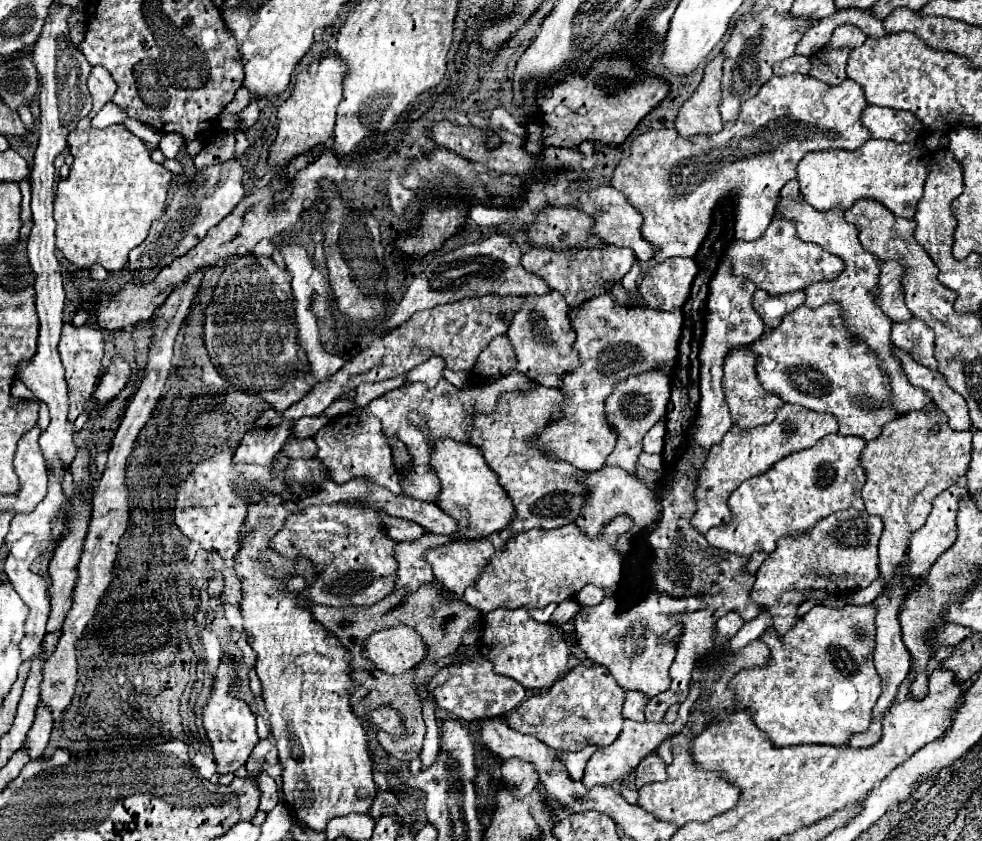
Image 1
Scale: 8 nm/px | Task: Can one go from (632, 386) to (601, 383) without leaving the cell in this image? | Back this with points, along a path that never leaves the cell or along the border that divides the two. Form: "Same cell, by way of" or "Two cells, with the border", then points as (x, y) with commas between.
Two cells, with the border (612, 392), (614, 386), (618, 382), (625, 380), (631, 375), (638, 375), (647, 371), (662, 371), (663, 373), (665, 373), (665, 375), (671, 377)

